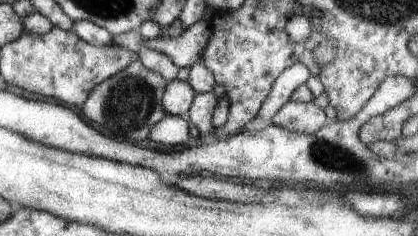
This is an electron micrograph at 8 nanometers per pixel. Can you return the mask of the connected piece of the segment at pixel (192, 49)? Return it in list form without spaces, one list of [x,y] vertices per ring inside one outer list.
[[[201,20],[192,23],[177,37],[157,37],[157,39],[139,39],[147,49],[155,49],[180,66],[192,63],[202,63],[203,51],[209,39],[210,26],[208,21]]]

